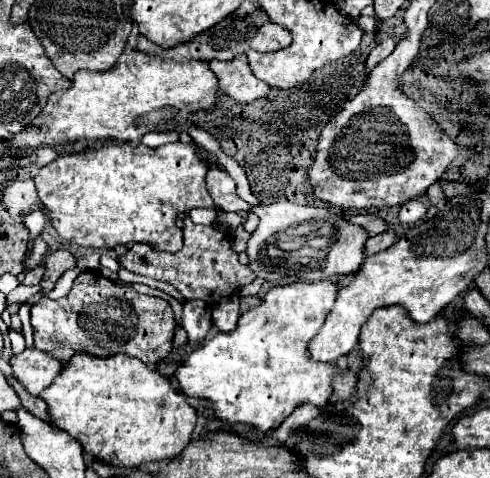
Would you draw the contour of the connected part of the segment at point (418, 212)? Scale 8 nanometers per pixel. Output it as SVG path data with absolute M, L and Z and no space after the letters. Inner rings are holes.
M408 200L400 208L400 222L402 224L416 224L426 214L426 206L420 200Z

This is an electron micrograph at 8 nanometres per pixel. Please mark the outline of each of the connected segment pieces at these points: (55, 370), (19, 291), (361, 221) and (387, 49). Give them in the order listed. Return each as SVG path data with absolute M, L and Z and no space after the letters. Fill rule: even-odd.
M26 348L22 354L12 356L14 376L26 386L26 390L38 396L44 388L52 384L52 380L60 374L62 362L44 354L36 348Z
M18 286L16 290L12 290L12 292L6 296L6 306L14 304L14 302L22 304L22 302L26 302L32 294L36 294L38 290L40 290L38 286L32 286L32 288L28 288L28 286Z
M362 214L350 216L348 222L358 224L358 226L364 226L364 230L368 230L370 236L376 236L376 234L380 234L380 232L386 230L386 222L380 220L380 218L376 218L376 216L370 216L370 214L368 216L362 216Z
M386 38L384 42L380 42L372 52L370 52L370 56L368 56L368 60L366 60L366 64L364 64L364 70L366 70L366 74L378 64L378 62L382 62L384 58L388 58L388 54L392 54L392 50L394 50L394 46L396 46L396 38Z

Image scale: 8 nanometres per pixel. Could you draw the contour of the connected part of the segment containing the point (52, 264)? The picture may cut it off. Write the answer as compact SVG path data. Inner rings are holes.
M54 250L44 258L44 268L46 268L46 274L40 282L40 288L42 288L42 292L50 292L50 290L54 290L58 278L66 270L76 268L76 256L68 250Z

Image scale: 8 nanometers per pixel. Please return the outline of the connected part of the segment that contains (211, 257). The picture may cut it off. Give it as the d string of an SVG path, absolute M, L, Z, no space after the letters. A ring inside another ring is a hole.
M188 216L184 218L184 248L176 254L152 250L148 244L134 244L126 256L120 258L120 266L126 270L150 276L162 282L172 284L184 298L188 300L204 300L206 304L220 302L222 298L232 296L242 286L250 284L256 276L254 272L238 262L238 254L232 250L232 242L228 234L214 230L212 226L194 224Z

